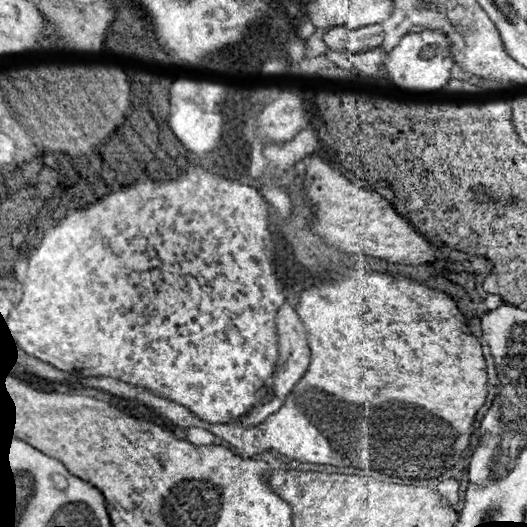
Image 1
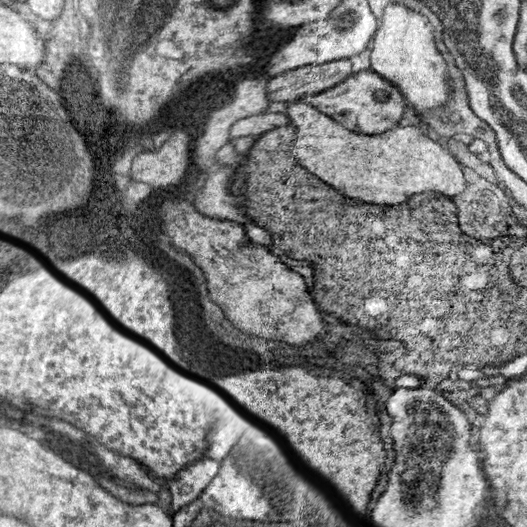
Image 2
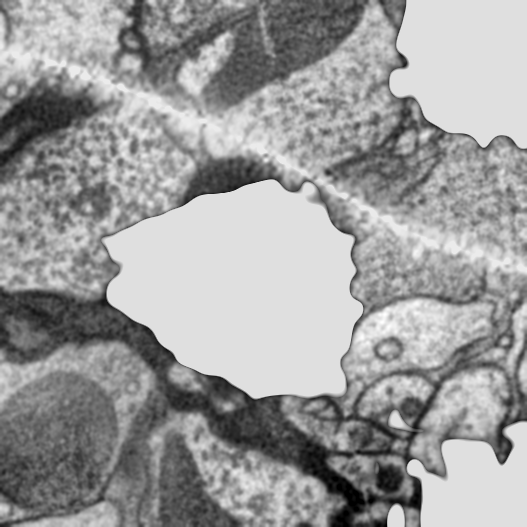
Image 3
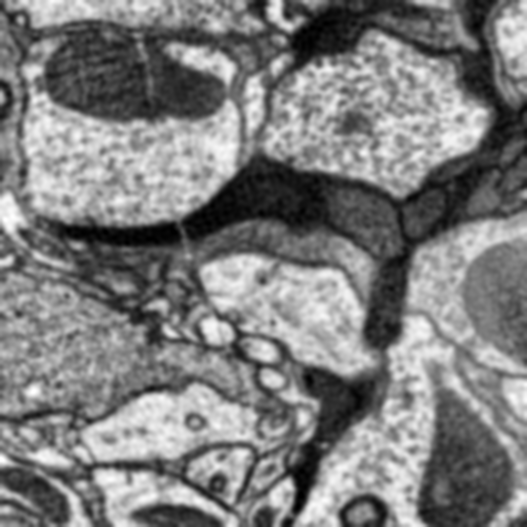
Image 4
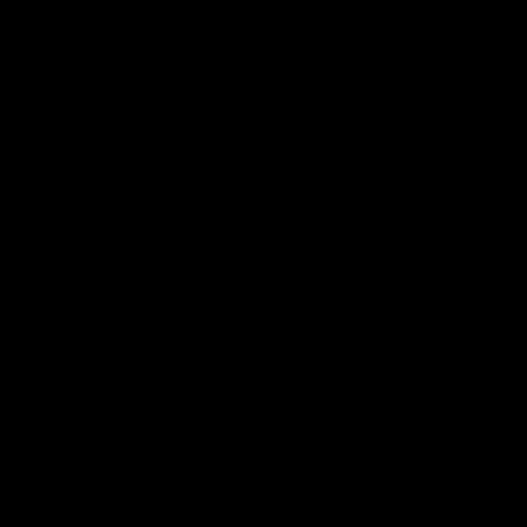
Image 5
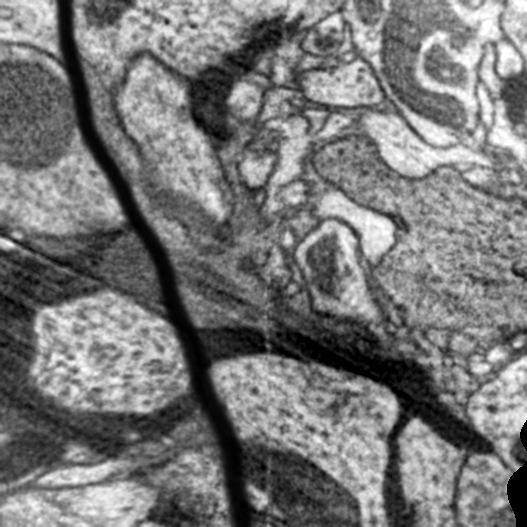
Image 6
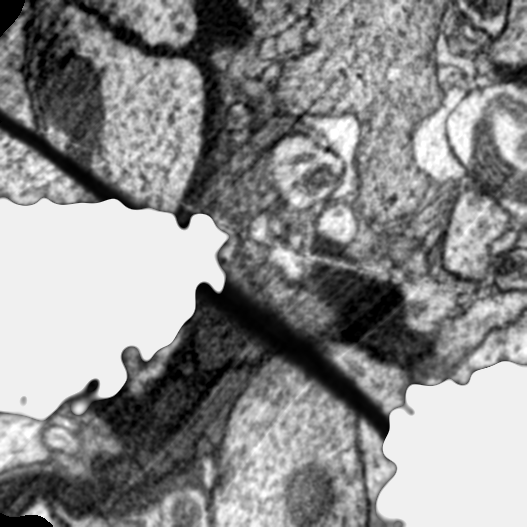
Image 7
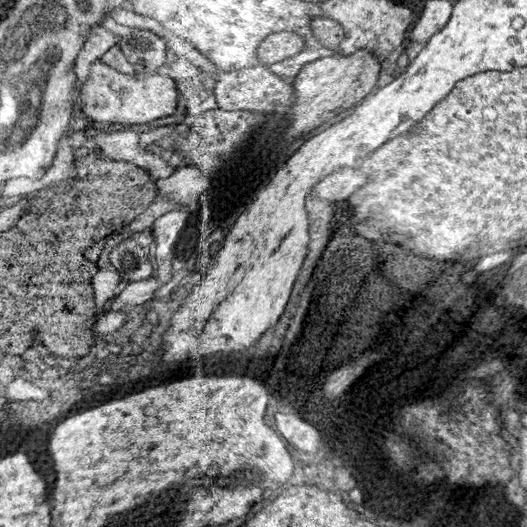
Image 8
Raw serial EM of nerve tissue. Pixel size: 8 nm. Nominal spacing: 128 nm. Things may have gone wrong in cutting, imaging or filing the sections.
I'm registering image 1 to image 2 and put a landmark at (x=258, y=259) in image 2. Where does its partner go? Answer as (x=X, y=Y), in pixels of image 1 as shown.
(x=343, y=182)

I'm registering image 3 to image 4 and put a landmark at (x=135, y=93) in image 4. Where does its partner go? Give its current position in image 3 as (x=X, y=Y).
(x=286, y=53)

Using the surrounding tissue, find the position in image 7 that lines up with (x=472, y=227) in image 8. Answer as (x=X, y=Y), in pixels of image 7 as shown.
(x=250, y=442)

